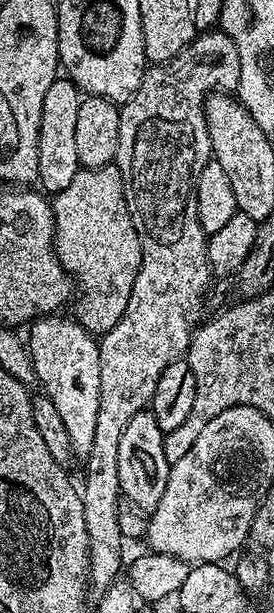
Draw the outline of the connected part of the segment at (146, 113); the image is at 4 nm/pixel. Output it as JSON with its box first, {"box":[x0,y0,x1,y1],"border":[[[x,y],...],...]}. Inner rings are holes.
{"box":[80,28,240,596],"border":[[[211,28],[203,30],[197,38],[192,39],[170,62],[151,65],[147,69],[146,75],[142,77],[140,88],[136,88],[134,95],[121,107],[120,144],[118,145],[114,162],[122,177],[128,212],[132,216],[132,224],[136,228],[138,239],[142,245],[142,259],[140,260],[140,268],[136,276],[136,284],[132,284],[132,296],[128,296],[128,308],[124,308],[124,316],[120,316],[118,323],[107,334],[101,335],[98,343],[98,351],[100,352],[100,412],[96,415],[96,436],[92,439],[92,452],[84,459],[86,475],[83,476],[82,482],[80,481],[80,493],[84,504],[84,528],[88,528],[88,544],[90,545],[88,590],[94,596],[101,596],[115,583],[117,577],[115,575],[122,566],[122,545],[124,545],[124,539],[117,519],[117,502],[122,498],[122,489],[120,488],[120,436],[124,432],[124,428],[128,428],[128,420],[132,420],[132,416],[143,413],[151,405],[156,392],[156,384],[160,380],[160,372],[164,372],[164,368],[168,368],[168,364],[179,361],[186,351],[189,350],[190,339],[196,329],[194,313],[201,308],[202,297],[205,296],[206,289],[210,286],[210,278],[212,279],[210,261],[206,251],[206,239],[208,236],[200,224],[200,216],[198,215],[198,177],[202,175],[206,165],[212,161],[205,105],[207,97],[215,92],[237,91],[239,80],[240,55],[236,52],[236,44],[232,44],[230,37],[221,28]]]}

